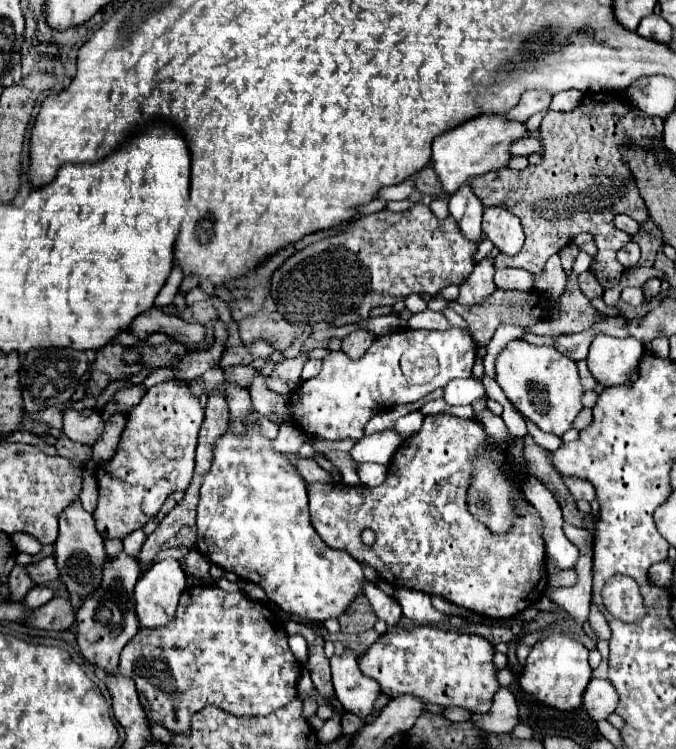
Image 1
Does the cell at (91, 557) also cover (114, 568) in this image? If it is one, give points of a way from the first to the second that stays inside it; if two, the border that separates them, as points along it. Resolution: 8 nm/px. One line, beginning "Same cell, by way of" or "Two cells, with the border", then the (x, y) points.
Two cells, with the border (82, 600), (91, 595), (91, 593), (94, 593), (95, 589), (101, 584), (102, 568), (108, 558)

